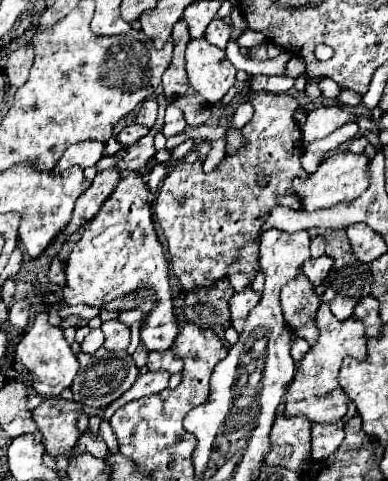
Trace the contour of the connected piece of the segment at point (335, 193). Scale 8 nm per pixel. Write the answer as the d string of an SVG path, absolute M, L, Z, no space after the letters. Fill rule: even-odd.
M336 152L330 158L326 158L312 176L308 176L306 180L294 180L294 188L298 192L298 198L302 200L304 210L312 212L318 208L332 208L336 204L356 200L370 186L368 164L370 164L370 158L366 154Z

